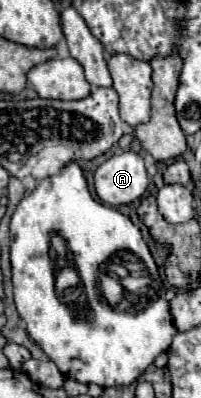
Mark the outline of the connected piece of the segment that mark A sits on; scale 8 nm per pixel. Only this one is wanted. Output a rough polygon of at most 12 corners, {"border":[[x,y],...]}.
{"border":[[121,151],[95,171],[97,197],[133,203],[149,185],[143,159]]}

